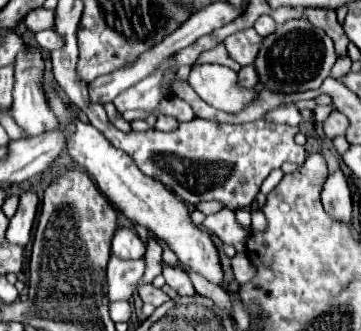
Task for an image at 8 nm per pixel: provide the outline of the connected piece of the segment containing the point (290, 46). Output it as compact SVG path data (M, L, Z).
M300 17L278 25L272 35L264 37L254 61L254 69L264 89L274 93L298 93L318 89L322 81L330 75L336 59L338 55L334 51L332 39L322 29L314 27L306 17Z

